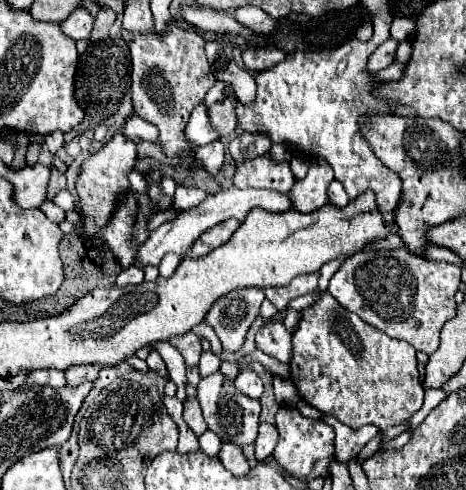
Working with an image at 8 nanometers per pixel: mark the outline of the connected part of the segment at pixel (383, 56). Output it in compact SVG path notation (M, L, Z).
M388 38L384 44L380 44L378 50L370 56L368 70L370 72L380 72L380 70L388 68L396 60L396 48L398 48L398 42L394 38Z

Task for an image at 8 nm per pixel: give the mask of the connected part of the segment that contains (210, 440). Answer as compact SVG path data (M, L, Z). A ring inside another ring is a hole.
M206 430L198 440L200 440L202 452L206 452L208 456L216 456L218 454L218 450L220 450L220 438L212 430Z

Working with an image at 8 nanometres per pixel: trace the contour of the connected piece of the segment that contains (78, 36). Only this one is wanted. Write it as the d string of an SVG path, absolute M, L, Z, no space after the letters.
M78 8L66 20L60 22L60 30L72 40L86 40L90 36L92 22L94 22L94 16L88 14L86 10Z

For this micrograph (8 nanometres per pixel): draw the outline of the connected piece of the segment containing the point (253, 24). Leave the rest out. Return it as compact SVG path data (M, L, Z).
M254 6L238 8L234 12L234 18L236 18L236 22L242 22L244 28L250 28L250 30L260 32L260 34L266 34L266 32L270 32L270 28L274 28L274 20L264 16L262 10L258 10Z

